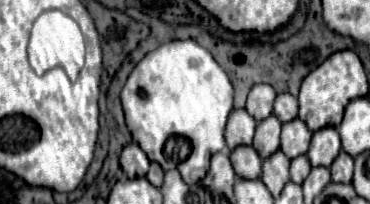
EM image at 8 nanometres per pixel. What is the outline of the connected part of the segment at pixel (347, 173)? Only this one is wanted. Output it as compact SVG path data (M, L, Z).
M340 151L338 157L334 159L334 163L330 165L330 171L332 171L332 181L336 183L350 183L352 181L352 173L354 173L354 159Z

